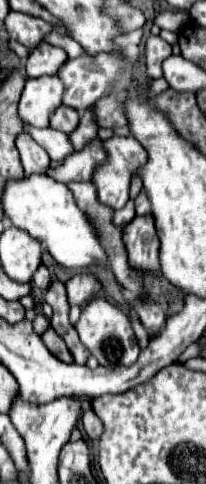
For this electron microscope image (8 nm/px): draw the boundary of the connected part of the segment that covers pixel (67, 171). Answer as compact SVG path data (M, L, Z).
M91 139L81 151L65 157L57 167L47 167L45 173L61 183L91 181L97 163L105 161L105 149L101 147L101 143L101 139Z

